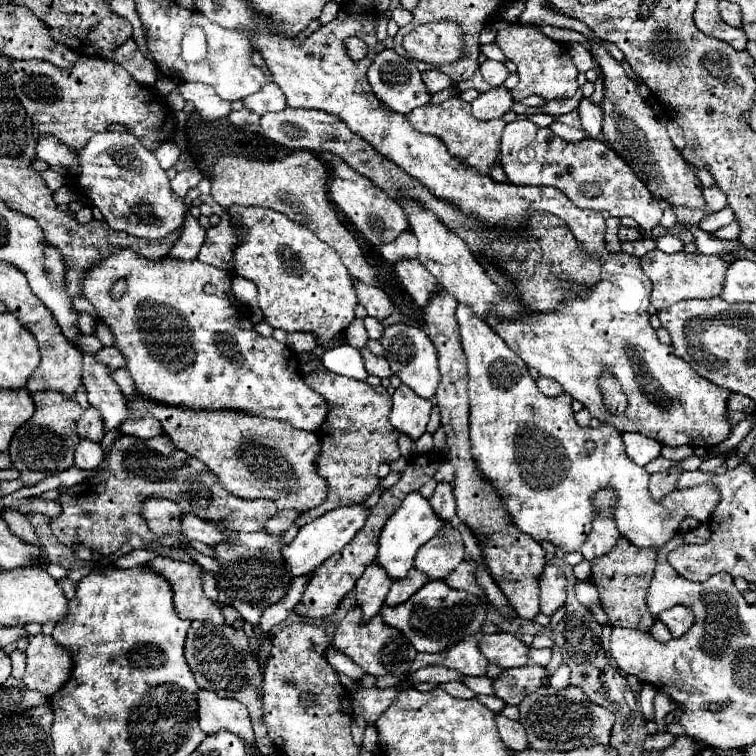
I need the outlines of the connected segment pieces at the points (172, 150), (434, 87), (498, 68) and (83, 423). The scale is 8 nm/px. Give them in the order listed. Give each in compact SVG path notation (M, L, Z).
M165 141L165 143L161 143L161 145L153 151L153 155L157 157L159 165L167 171L167 169L171 169L171 167L177 163L177 159L179 159L179 155L181 155L181 149L179 149L177 143L173 143L173 141Z
M427 69L421 73L423 75L423 83L427 85L427 89L431 93L437 93L441 89L447 89L451 85L451 79L443 73L443 71L437 71L437 69Z
M487 59L487 61L479 67L479 71L481 71L483 79L485 79L491 87L499 87L499 85L503 85L503 81L505 81L507 75L509 75L509 71L507 71L507 67L505 67L503 63L499 63L499 61L491 61L491 59Z
M89 407L77 421L77 433L81 439L91 439L91 441L101 441L105 435L103 427L103 417L95 407Z

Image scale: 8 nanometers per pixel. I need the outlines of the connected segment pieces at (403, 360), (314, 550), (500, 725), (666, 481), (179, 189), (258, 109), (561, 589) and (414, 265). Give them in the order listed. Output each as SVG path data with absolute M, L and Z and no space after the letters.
M391 325L385 329L381 345L385 347L387 355L385 359L391 365L391 371L401 379L403 385L407 385L409 389L415 391L415 395L423 397L423 399L431 399L437 391L441 373L439 373L439 365L437 365L437 349L431 343L431 339L427 337L427 333L423 329L417 327L409 327L409 325Z
M355 505L355 507L333 509L333 511L317 517L315 521L303 525L303 529L299 529L297 537L289 545L285 545L281 551L283 561L289 567L291 579L315 571L323 561L327 561L331 555L339 553L355 537L355 533L363 527L363 519L367 519L367 509L363 505Z
M497 713L497 729L499 729L499 735L503 739L503 743L513 749L513 751L523 751L529 747L527 743L527 737L525 737L525 729L519 721L511 721L507 719L503 713Z
M673 467L673 469L659 471L659 473L651 475L649 491L651 491L655 501L661 501L669 491L675 489L675 479L679 479L679 471L681 471L679 467Z
M187 169L183 173L177 173L173 179L171 179L171 187L173 191L179 195L179 197L187 197L187 191L191 187L197 187L197 183L203 179L203 175L197 171L197 169Z
M267 83L267 87L263 87L263 91L249 95L247 99L243 99L243 103L249 111L253 111L257 115L265 115L269 111L283 111L287 107L285 95L275 83Z
M547 565L541 579L541 613L551 617L567 599L567 579L557 565Z
M407 259L395 263L395 271L399 281L405 285L407 293L415 299L415 303L425 309L431 301L431 297L439 291L439 283L433 279L433 275L417 261L417 259Z

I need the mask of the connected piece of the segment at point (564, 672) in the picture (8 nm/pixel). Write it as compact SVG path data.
M563 663L557 671L555 671L555 675L551 677L551 681L549 681L549 685L551 687L555 687L555 689L565 689L567 685L569 685L569 667Z

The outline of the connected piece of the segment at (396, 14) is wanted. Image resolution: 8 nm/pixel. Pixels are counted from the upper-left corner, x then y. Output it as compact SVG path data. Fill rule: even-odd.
M397 5L397 7L391 11L391 19L393 19L393 21L399 25L399 27L403 27L403 25L411 23L413 13L411 13L411 11L405 11L401 5Z

